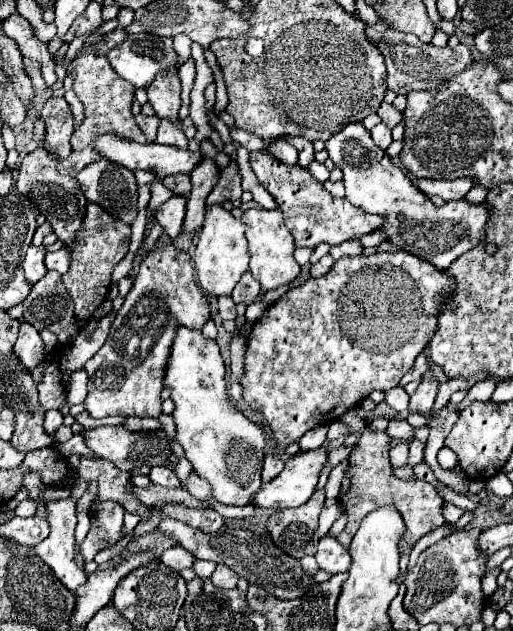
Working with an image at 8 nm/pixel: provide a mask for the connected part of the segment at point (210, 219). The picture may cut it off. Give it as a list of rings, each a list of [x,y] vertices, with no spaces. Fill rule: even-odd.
[[[220,205],[206,207],[206,219],[198,233],[198,245],[194,251],[194,263],[196,263],[200,287],[212,297],[230,295],[242,273],[248,271],[248,261],[250,257],[248,257],[248,245],[246,245],[242,221]]]

